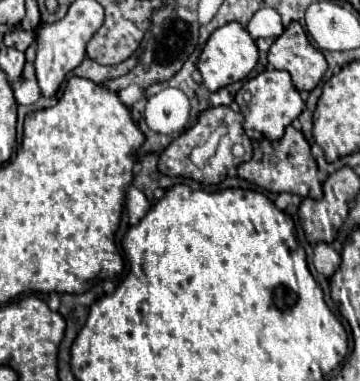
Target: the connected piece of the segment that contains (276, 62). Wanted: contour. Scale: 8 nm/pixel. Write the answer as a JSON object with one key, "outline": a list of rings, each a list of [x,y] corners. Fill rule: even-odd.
{"outline":[[[291,23],[269,49],[269,63],[291,75],[299,91],[311,91],[327,71],[327,61],[319,49],[311,45],[303,27]]]}

